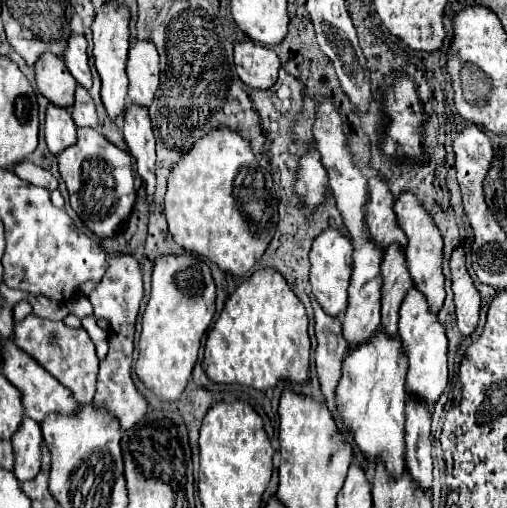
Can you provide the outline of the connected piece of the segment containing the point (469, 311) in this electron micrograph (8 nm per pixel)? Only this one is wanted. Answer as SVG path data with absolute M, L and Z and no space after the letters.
M455 248L451 256L451 276L453 276L453 292L455 292L455 314L457 314L457 326L461 334L471 336L479 322L479 310L481 310L481 296L477 288L473 286L473 280L465 266L465 252L463 248Z

